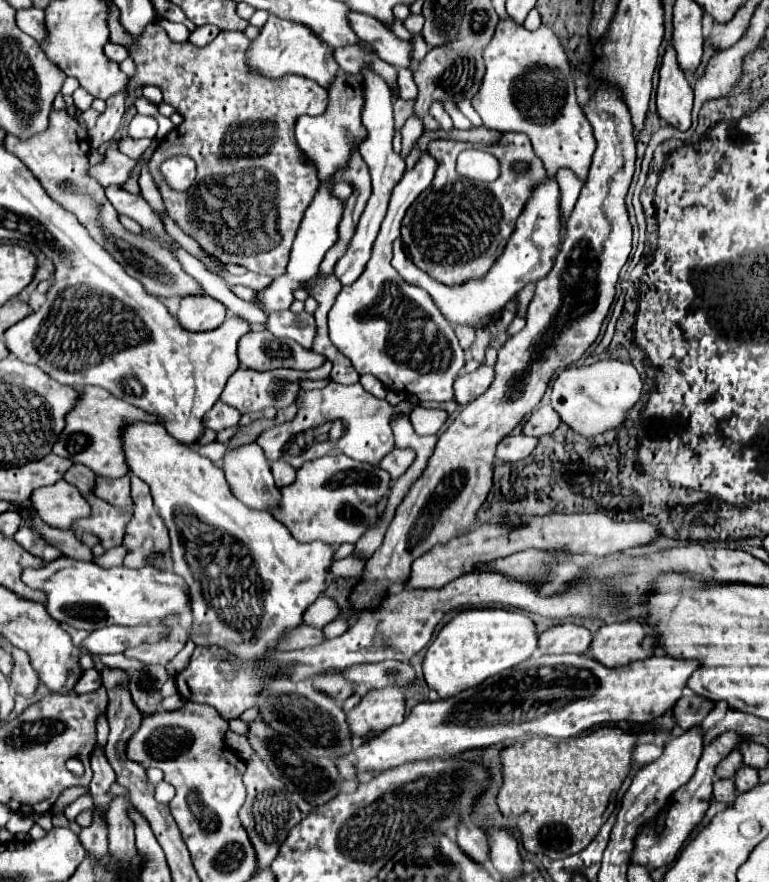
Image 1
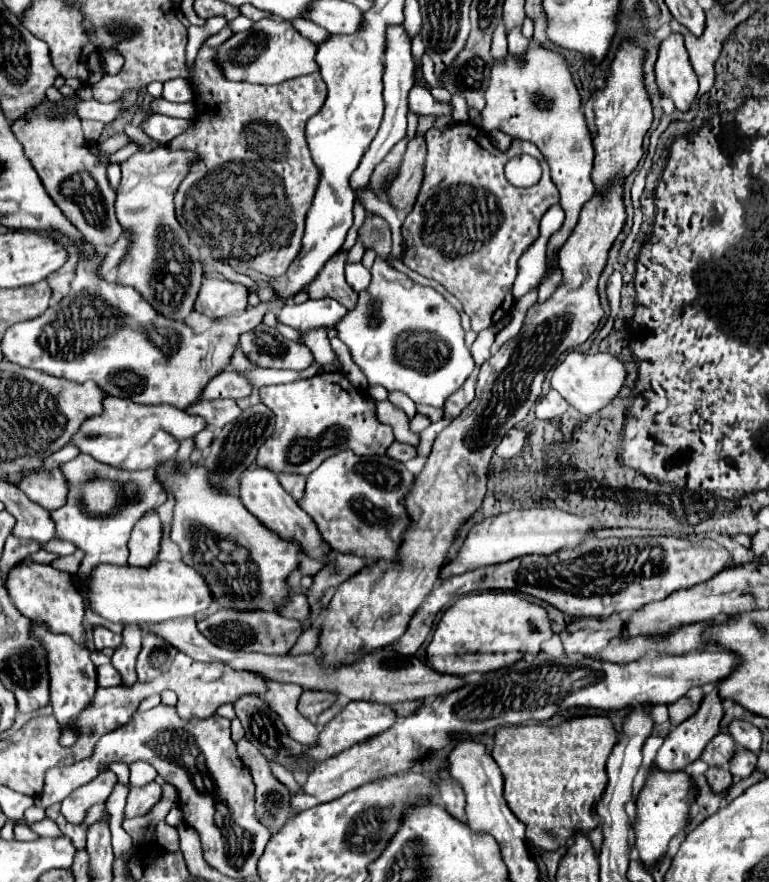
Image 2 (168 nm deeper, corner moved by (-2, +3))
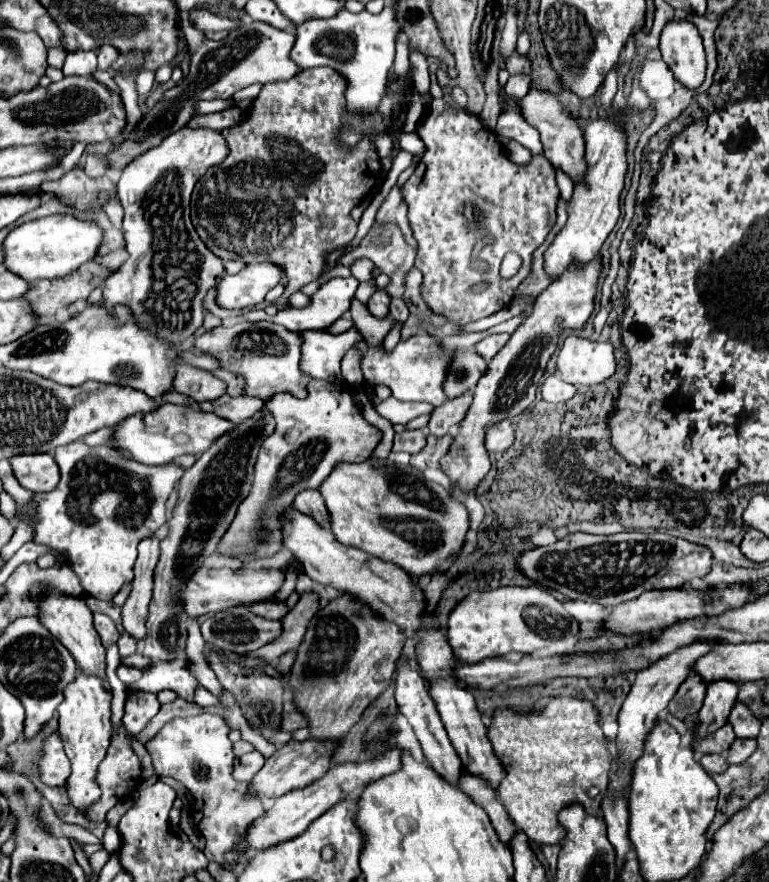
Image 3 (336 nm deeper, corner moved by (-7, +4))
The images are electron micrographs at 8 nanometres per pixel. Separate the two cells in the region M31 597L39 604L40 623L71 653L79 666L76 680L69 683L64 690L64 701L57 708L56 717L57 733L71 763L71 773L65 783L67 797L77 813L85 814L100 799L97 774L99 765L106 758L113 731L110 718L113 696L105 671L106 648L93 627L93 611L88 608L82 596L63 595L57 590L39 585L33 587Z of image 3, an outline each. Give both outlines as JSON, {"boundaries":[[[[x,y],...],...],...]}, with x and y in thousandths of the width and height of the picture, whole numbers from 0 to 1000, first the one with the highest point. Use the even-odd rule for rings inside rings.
{"boundaries":[[[[53,663],[43,666],[40,677],[43,680],[48,680],[48,685],[51,685],[52,706],[92,740],[96,749],[103,755],[101,761],[114,766],[127,768],[133,771],[134,779],[144,785],[146,780],[143,780],[137,761],[138,735],[131,727],[130,720],[121,711],[121,693],[112,686],[112,680],[107,679],[107,676],[82,675],[74,669],[57,667]]],[[[101,761],[99,771],[86,778],[83,795],[74,803],[74,831],[92,865],[92,876],[85,888],[85,896],[92,914],[98,915],[100,922],[111,923],[131,902],[126,878],[129,867],[135,864],[144,842],[147,821],[143,814],[143,797],[146,790],[144,785],[134,779],[133,771]]]]}

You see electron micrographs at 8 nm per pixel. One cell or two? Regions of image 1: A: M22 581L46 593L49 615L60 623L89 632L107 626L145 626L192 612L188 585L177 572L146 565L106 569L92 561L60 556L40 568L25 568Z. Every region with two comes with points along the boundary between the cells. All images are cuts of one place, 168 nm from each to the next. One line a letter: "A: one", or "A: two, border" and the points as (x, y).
A: one

